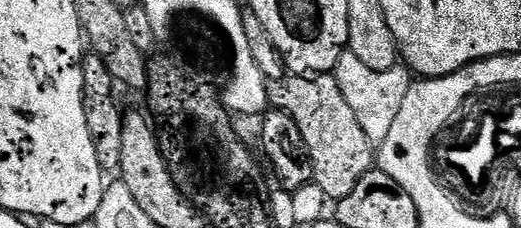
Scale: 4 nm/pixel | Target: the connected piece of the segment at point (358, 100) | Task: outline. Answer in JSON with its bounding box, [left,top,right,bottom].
[332,51,412,143]

